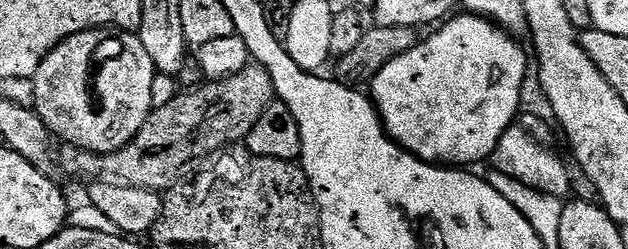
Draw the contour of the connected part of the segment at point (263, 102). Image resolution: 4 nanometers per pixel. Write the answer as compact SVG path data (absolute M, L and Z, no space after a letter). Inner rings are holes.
M250 62L239 74L211 80L200 88L182 91L167 106L154 110L143 122L139 134L126 148L98 156L96 152L82 152L74 144L65 144L59 152L59 168L69 176L104 177L110 182L131 187L148 188L164 193L173 187L180 168L189 163L220 152L223 148L244 141L253 131L255 122L275 99L271 74L256 62Z

